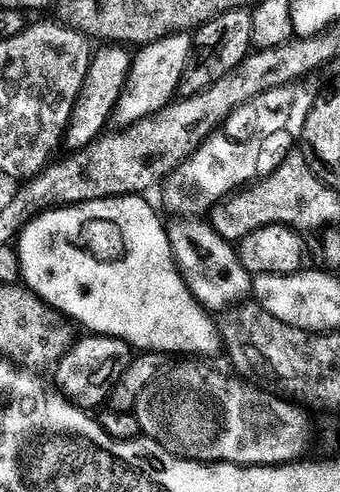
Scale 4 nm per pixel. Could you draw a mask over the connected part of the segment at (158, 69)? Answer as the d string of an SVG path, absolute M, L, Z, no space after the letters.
M186 33L163 37L141 48L133 58L131 75L128 77L128 83L116 104L115 111L112 112L112 121L118 123L117 126L127 127L147 117L153 117L155 113L177 100L180 80L188 62L192 60L193 48L193 38Z

